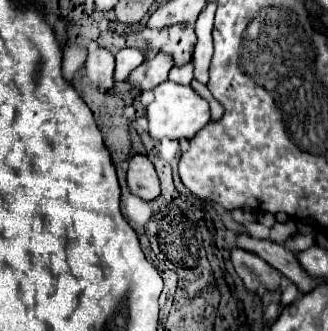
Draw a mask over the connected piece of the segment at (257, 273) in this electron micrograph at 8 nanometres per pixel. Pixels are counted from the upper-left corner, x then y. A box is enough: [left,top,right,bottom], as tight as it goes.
[231,247,283,291]

